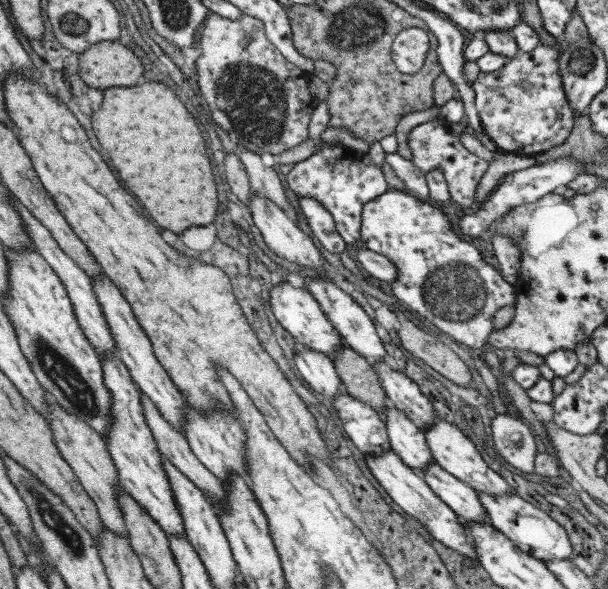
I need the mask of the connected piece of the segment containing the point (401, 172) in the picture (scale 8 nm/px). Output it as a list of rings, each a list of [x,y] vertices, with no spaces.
[[[398,152],[387,153],[385,160],[392,171],[396,172],[396,176],[404,182],[410,194],[414,197],[429,198],[429,187],[425,173],[414,165],[413,160],[405,159]]]

